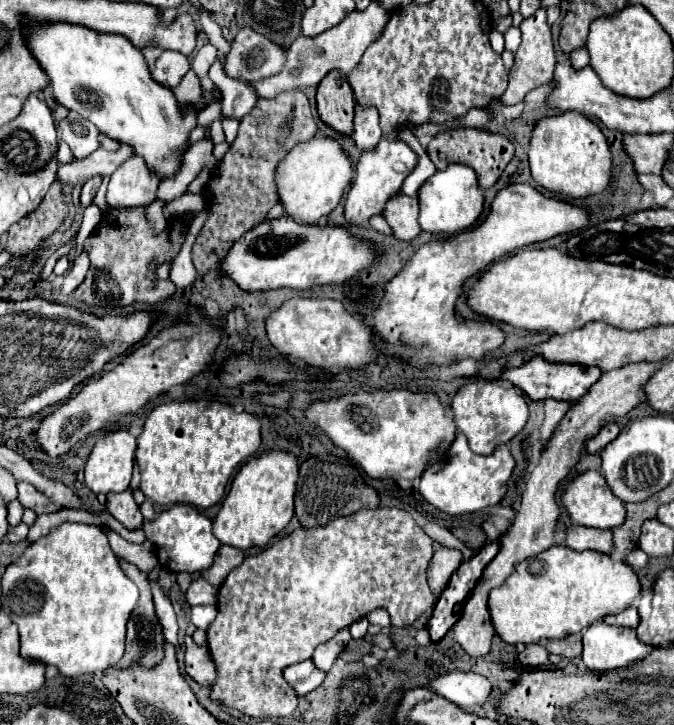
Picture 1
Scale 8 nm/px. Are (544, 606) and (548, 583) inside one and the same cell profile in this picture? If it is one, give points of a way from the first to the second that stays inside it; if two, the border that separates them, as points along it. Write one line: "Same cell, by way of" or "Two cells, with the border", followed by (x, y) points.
Same cell, by way of (543, 595)

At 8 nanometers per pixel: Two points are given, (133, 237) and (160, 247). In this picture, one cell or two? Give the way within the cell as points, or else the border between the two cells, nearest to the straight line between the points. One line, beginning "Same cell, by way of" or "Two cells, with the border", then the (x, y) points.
Same cell, by way of (147, 240)

